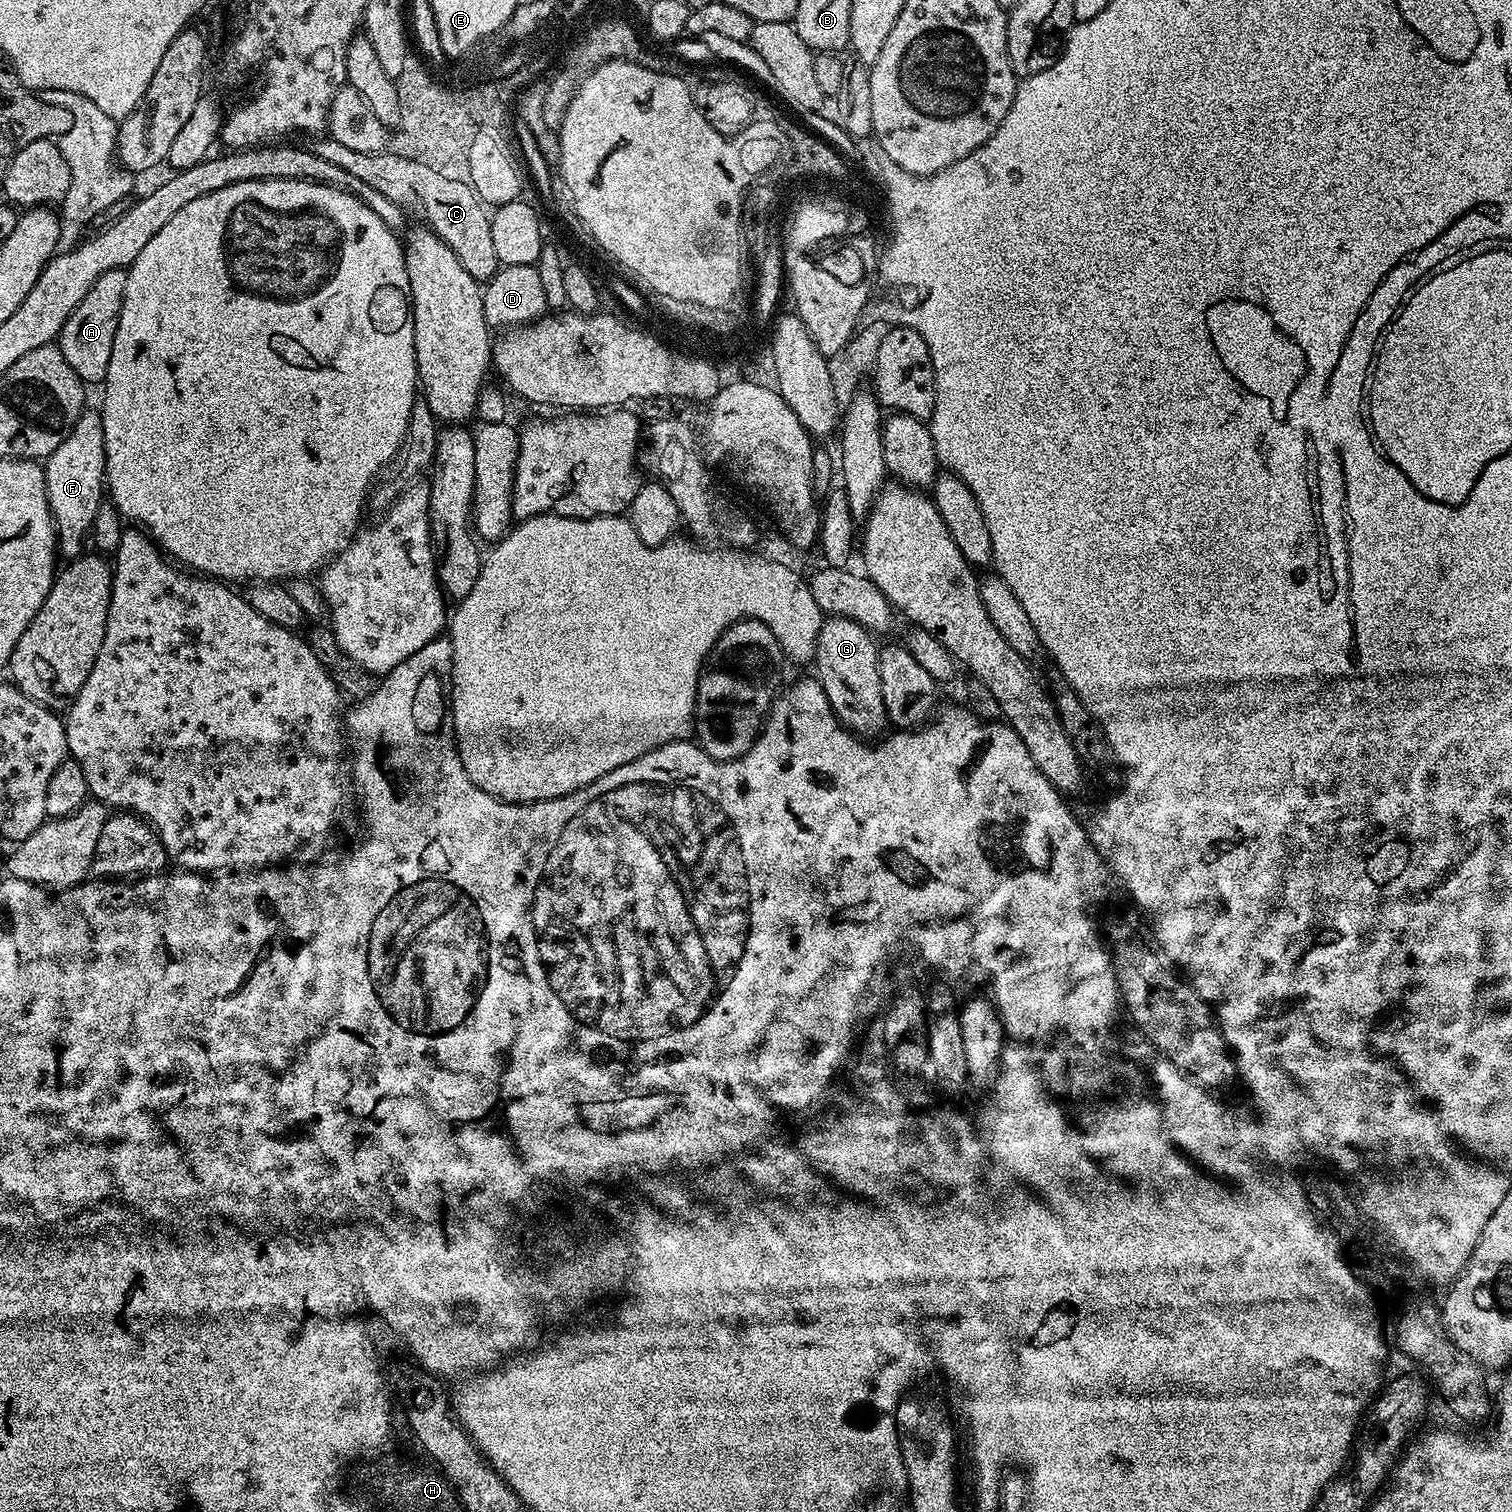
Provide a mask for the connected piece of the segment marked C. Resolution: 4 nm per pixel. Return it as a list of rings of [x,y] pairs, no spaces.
[[[324,134],[316,139],[320,138],[321,140],[310,144],[311,151],[317,152],[322,158],[326,158],[326,162],[331,162],[334,166],[342,166],[342,170],[366,182],[368,186],[378,190],[378,194],[386,194],[386,198],[390,198],[395,204],[401,206],[416,204],[417,210],[424,215],[423,223],[437,232],[442,242],[446,242],[446,246],[454,250],[454,254],[458,254],[458,262],[462,262],[464,269],[475,280],[481,282],[491,280],[498,267],[494,254],[494,237],[490,235],[492,218],[489,209],[477,196],[471,184],[454,178],[445,178],[435,170],[430,170],[430,166],[422,166],[422,162],[411,160],[399,151],[396,153],[392,152],[393,150],[385,150],[364,154],[342,146],[342,142],[333,140],[331,135]]]

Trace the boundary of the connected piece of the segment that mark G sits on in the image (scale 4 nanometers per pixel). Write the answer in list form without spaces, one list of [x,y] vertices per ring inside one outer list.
[[[833,615],[827,617],[819,630],[819,638],[816,643],[816,659],[814,667],[817,679],[826,692],[827,700],[835,714],[849,731],[860,736],[871,736],[888,724],[885,714],[885,703],[882,699],[881,679],[878,675],[878,662],[880,661],[879,645],[875,644],[873,633],[867,628],[856,623],[846,616]]]

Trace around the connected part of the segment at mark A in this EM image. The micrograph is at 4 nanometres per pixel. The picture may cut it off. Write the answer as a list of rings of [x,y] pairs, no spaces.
[[[123,268],[106,270],[106,274],[102,274],[94,286],[90,286],[86,298],[78,302],[60,331],[58,347],[62,350],[62,358],[70,362],[70,370],[74,370],[85,385],[103,385],[106,370],[110,370],[110,350],[114,350],[114,334],[118,334],[118,318],[124,305],[127,277],[128,273]]]

